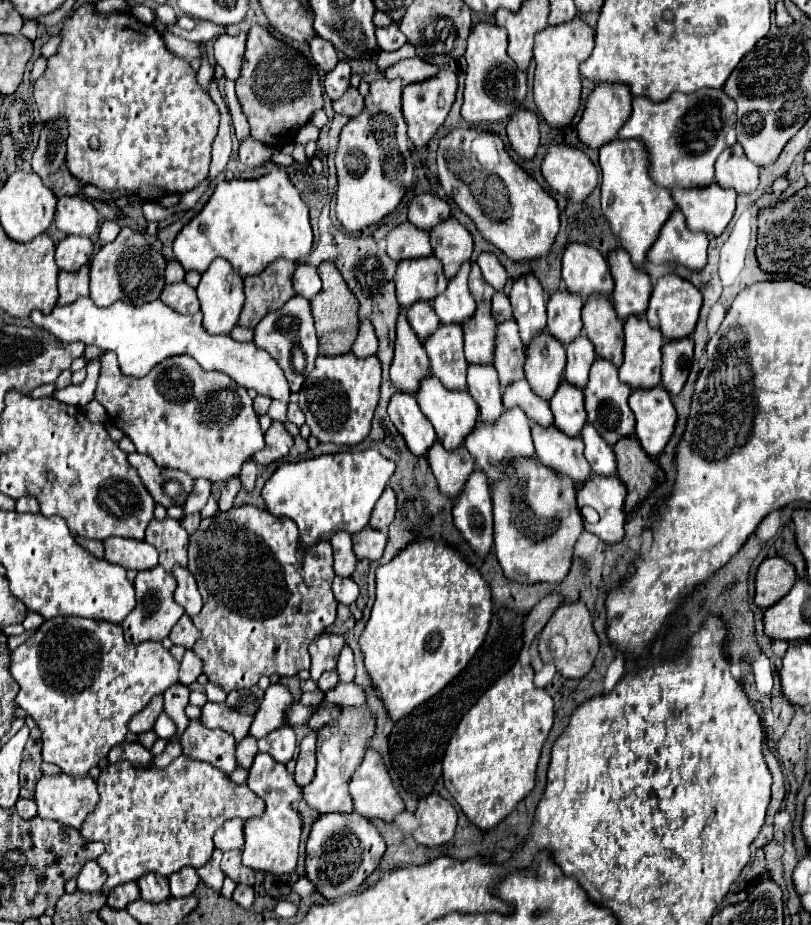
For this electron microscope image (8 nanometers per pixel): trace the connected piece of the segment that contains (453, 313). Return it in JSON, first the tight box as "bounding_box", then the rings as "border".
{"bounding_box":[433,262,475,326],"border":[[[469,262],[463,266],[463,270],[457,272],[455,278],[449,280],[443,296],[435,298],[433,308],[443,324],[463,326],[463,322],[475,314],[475,300],[469,294],[467,276],[469,276]]]}

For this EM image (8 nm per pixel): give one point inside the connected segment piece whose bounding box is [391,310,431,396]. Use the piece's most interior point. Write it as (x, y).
(410, 365)

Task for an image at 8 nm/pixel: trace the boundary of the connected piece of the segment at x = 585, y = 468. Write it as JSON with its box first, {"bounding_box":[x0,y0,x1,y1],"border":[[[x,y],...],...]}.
{"bounding_box":[531,424,591,490],"border":[[[531,424],[531,434],[541,464],[551,468],[557,476],[569,478],[577,490],[589,480],[591,468],[585,460],[581,438],[563,436],[555,426],[543,432],[537,424]]]}

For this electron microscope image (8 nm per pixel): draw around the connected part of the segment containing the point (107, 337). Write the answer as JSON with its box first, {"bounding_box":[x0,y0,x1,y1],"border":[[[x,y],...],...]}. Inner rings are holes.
{"bounding_box":[31,298,289,404],"border":[[[79,298],[69,306],[55,306],[49,316],[31,314],[31,322],[55,336],[61,344],[83,342],[85,346],[97,346],[103,352],[115,352],[119,368],[127,376],[147,376],[155,364],[171,356],[191,356],[203,370],[219,370],[231,376],[237,384],[257,394],[289,404],[289,384],[277,362],[263,350],[257,350],[253,342],[241,344],[229,338],[229,334],[207,334],[201,326],[201,312],[197,314],[175,314],[169,306],[155,300],[143,306],[111,304],[99,308],[91,304],[91,298]]]}

